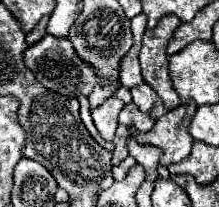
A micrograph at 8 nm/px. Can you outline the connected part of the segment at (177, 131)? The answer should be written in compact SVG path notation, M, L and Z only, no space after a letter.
M196 102L180 104L178 108L166 112L156 120L154 128L146 134L138 134L136 140L140 144L152 144L162 150L160 164L170 166L174 162L182 162L192 152L192 136L188 132L188 124L196 114Z

